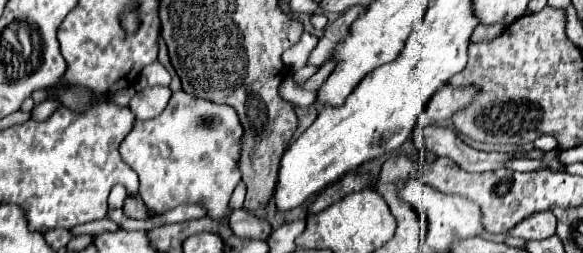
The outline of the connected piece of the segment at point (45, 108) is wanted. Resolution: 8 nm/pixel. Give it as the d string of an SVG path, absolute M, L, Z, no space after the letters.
M48 99L33 108L30 119L35 121L44 121L53 114L58 106L59 101Z

